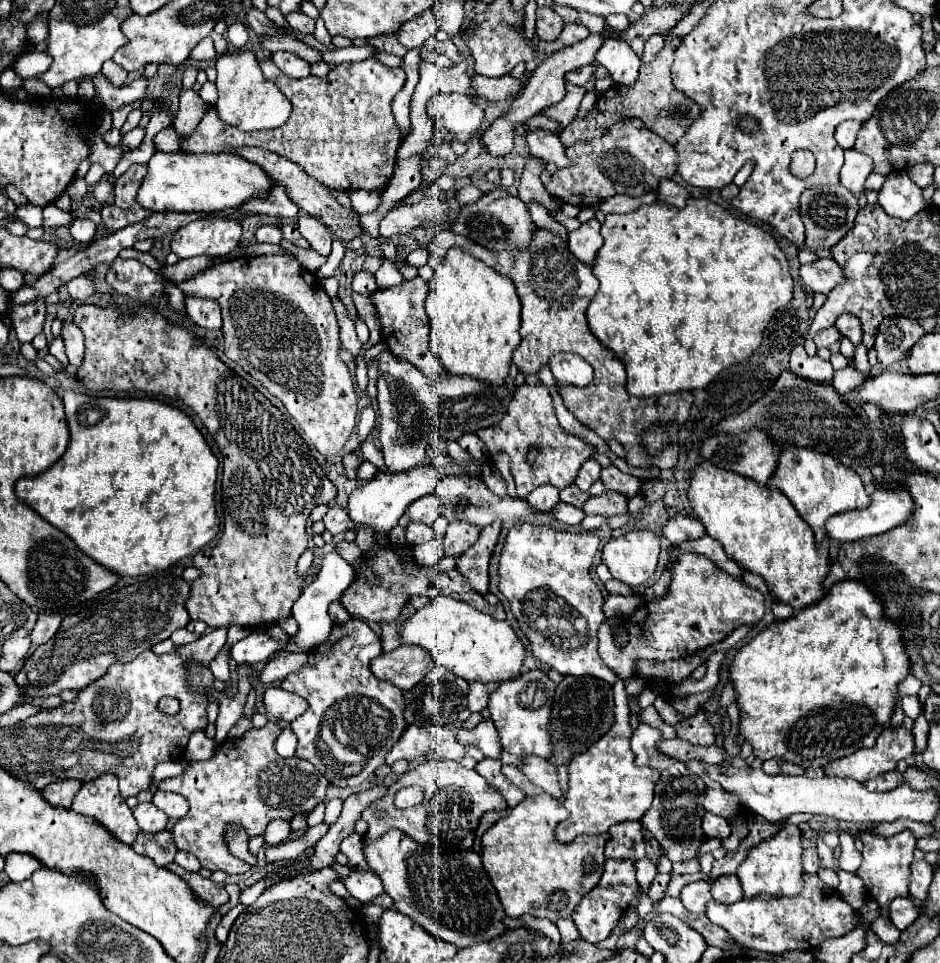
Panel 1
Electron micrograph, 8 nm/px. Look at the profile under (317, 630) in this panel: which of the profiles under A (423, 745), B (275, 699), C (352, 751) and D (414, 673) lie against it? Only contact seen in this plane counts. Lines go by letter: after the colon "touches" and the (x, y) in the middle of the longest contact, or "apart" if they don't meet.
A: apart
B: apart
C: touches (325, 639)
D: apart

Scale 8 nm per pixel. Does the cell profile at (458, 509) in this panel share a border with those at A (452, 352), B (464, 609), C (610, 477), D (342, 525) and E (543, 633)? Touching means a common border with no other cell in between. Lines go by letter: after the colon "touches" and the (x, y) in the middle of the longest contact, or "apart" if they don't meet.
A: apart
B: apart
C: apart
D: apart
E: touches (519, 521)

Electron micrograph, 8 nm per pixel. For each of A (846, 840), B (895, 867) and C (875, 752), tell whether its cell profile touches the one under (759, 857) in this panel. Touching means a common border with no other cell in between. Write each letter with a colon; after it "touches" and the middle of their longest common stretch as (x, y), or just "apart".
A: apart
B: apart
C: apart

